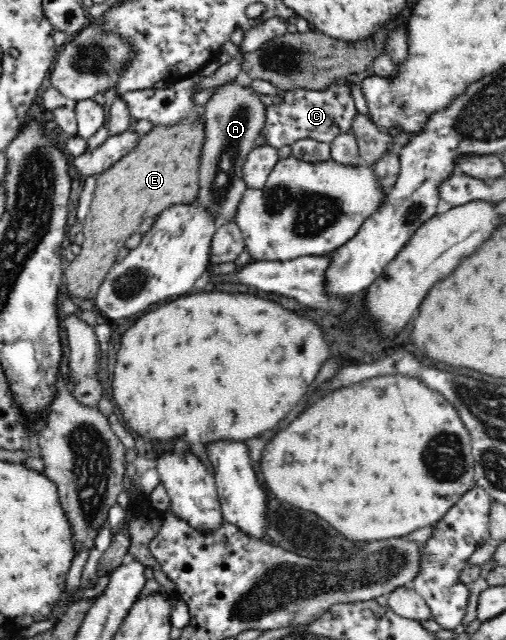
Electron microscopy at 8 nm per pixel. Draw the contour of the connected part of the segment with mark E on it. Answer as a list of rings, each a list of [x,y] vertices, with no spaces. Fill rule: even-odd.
[[[203,115],[185,118],[177,124],[154,125],[149,132],[141,135],[139,142],[136,142],[133,150],[129,150],[127,156],[123,156],[117,164],[113,164],[97,178],[97,186],[94,187],[92,203],[82,230],[85,237],[81,252],[73,261],[65,264],[64,291],[69,296],[82,300],[96,298],[99,285],[105,280],[109,268],[115,263],[117,252],[123,248],[129,236],[138,233],[139,224],[147,216],[157,216],[161,210],[173,204],[189,204],[197,201],[201,168],[199,160],[201,160],[200,154],[205,138],[204,128]]]

